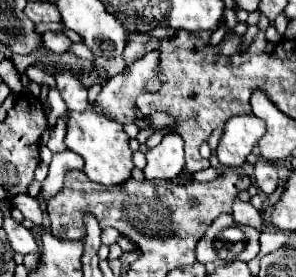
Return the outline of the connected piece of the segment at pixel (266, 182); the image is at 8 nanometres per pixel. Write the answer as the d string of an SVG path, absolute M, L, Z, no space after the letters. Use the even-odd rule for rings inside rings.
M259 157L257 165L255 165L255 181L257 181L259 191L263 191L265 195L271 195L279 185L277 169L269 161L265 161L263 157Z

